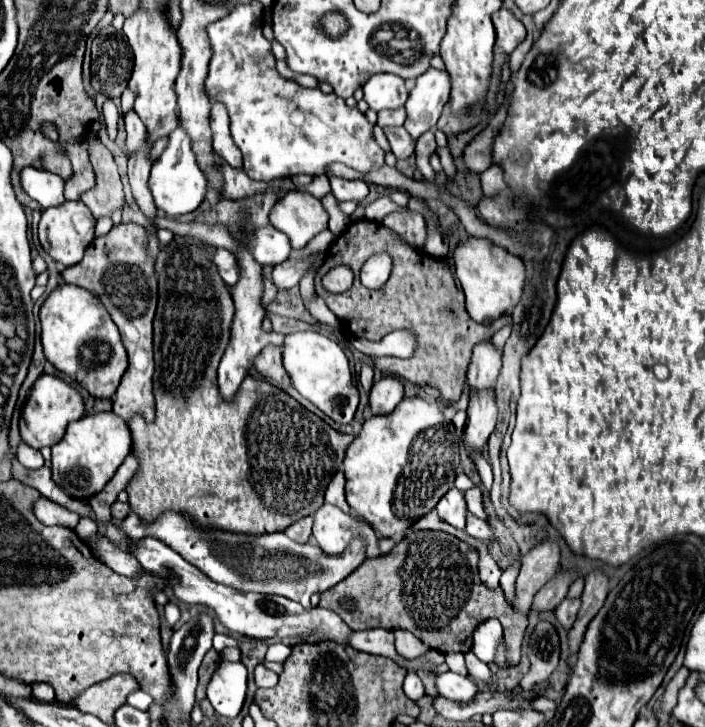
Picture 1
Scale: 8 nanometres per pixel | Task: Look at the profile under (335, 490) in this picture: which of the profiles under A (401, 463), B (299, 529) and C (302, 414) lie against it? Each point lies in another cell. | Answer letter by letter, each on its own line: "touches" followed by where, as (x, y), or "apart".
A: touches (344, 491)
B: apart
C: touches (328, 483)

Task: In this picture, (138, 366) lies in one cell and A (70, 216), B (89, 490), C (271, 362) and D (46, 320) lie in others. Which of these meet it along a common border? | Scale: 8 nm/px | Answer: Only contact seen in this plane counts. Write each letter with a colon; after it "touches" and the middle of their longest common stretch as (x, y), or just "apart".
A: touches (81, 258)
B: touches (119, 416)
C: apart
D: touches (113, 323)

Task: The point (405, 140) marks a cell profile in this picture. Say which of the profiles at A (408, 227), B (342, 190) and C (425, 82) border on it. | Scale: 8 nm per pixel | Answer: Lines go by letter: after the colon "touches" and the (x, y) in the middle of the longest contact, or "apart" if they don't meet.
A: apart
B: apart
C: touches (408, 132)

